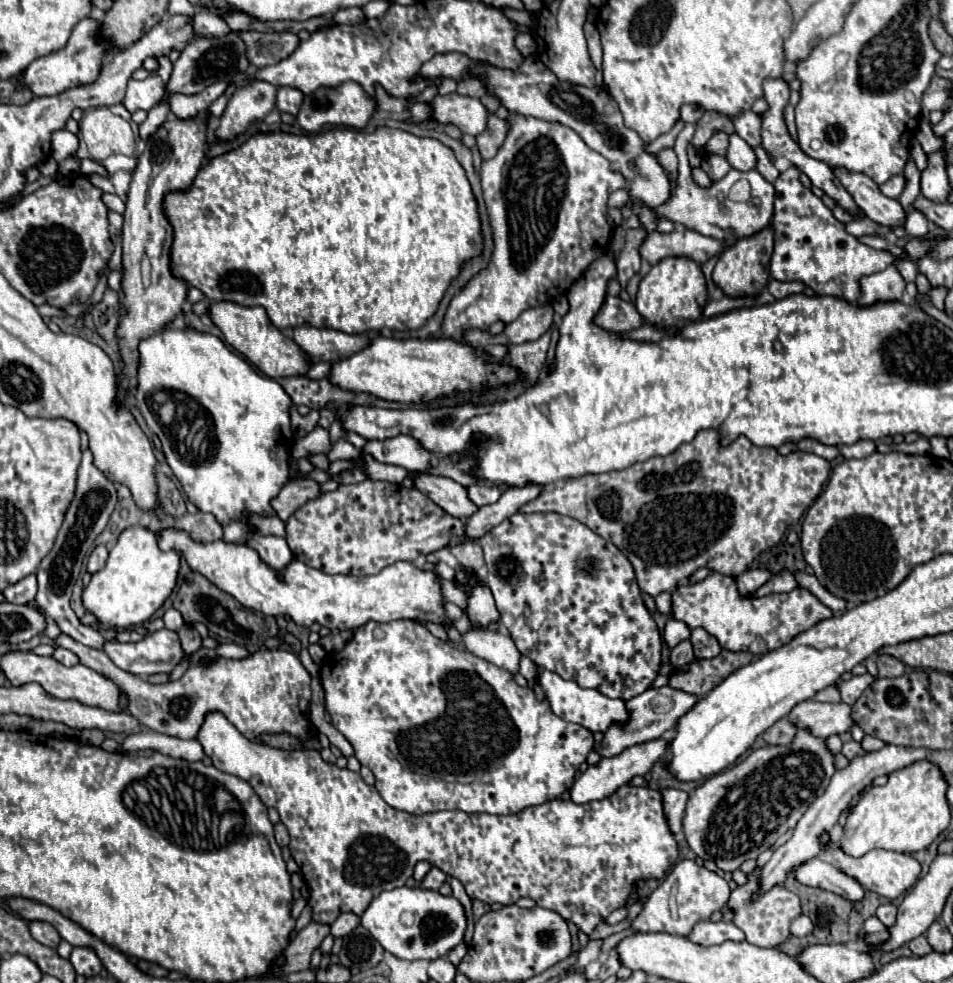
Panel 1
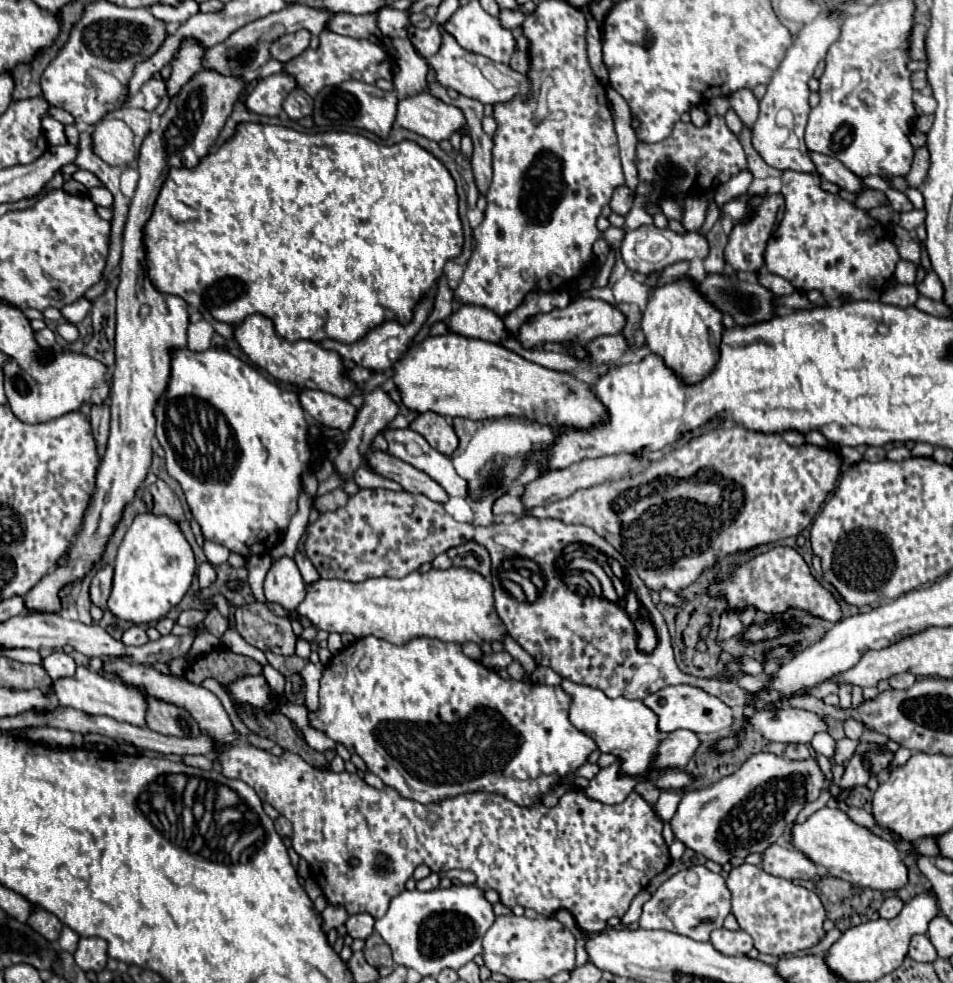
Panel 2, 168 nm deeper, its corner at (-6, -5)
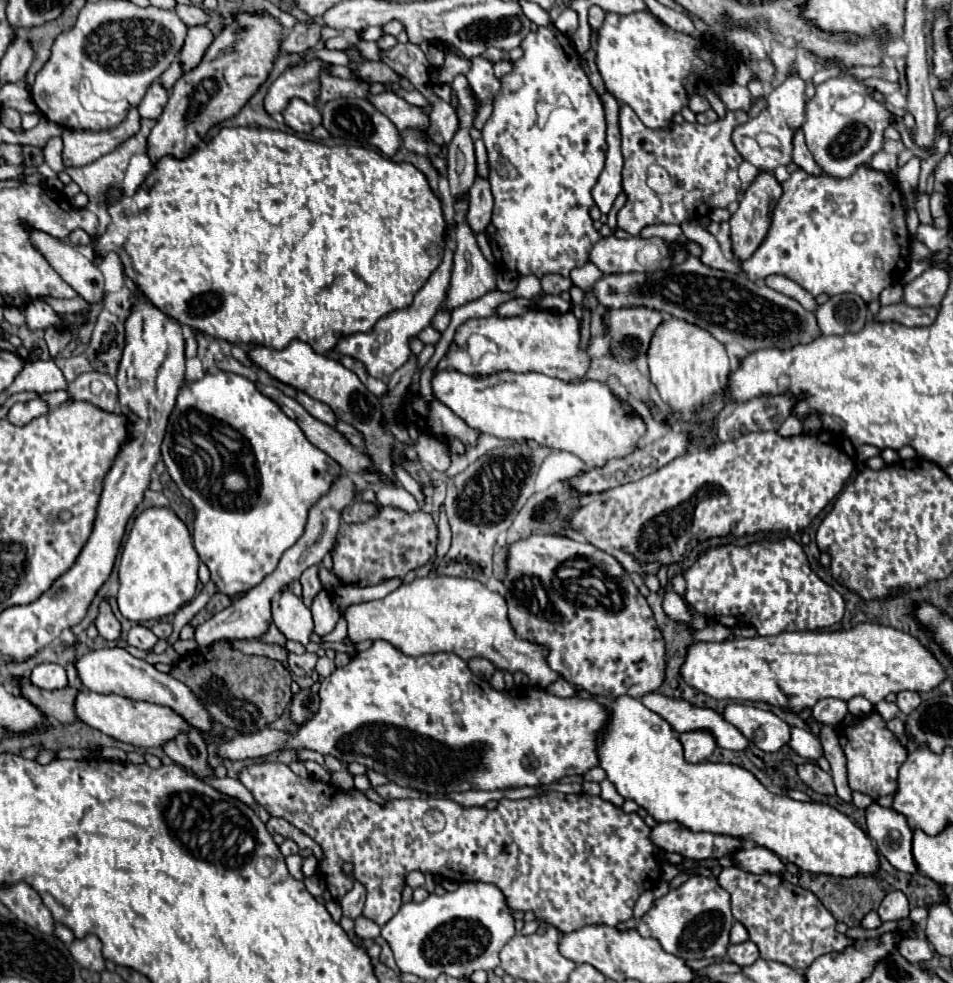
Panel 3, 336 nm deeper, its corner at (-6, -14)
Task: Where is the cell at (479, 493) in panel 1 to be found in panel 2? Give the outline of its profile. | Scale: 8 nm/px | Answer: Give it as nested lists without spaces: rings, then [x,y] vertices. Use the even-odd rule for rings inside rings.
[[[385,429],[383,437],[389,443],[387,453],[427,473],[447,491],[447,495],[467,495],[467,481],[455,473],[449,457],[433,449],[419,433],[415,433],[413,429]]]

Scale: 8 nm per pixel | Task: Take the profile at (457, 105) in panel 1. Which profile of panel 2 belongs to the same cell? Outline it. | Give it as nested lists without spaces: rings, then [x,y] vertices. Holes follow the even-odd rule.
[[[427,91],[399,99],[397,125],[431,141],[449,139],[459,127],[467,127],[461,109],[443,103]]]

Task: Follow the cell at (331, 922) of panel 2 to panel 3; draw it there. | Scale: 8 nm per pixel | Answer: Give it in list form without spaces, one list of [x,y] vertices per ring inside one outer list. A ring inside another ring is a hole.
[[[355,882],[353,890],[345,894],[345,898],[339,900],[339,906],[343,910],[343,916],[345,918],[351,918],[355,920],[357,916],[361,916],[361,910],[363,910],[363,904],[365,904],[365,888],[363,884]]]

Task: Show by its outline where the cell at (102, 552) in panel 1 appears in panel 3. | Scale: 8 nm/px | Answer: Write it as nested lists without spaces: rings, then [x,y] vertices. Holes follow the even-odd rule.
[[[103,598],[103,602],[99,604],[99,616],[95,620],[95,626],[99,630],[99,636],[103,636],[105,640],[117,640],[119,632],[121,632],[121,624],[119,620],[113,616],[109,600]]]

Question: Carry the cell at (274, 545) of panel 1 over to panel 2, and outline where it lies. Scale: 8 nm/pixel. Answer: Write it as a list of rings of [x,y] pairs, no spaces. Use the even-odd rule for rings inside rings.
[[[281,557],[273,563],[265,577],[265,597],[271,603],[279,603],[289,611],[289,619],[301,619],[297,613],[299,603],[305,599],[305,583],[293,559]]]

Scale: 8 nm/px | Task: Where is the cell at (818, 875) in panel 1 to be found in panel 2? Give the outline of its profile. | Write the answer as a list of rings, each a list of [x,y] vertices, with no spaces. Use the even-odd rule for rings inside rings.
[[[783,843],[769,845],[763,851],[761,859],[763,859],[761,867],[775,877],[783,877],[791,881],[797,881],[797,879],[815,881],[815,877],[819,877],[819,871],[815,869],[815,865],[811,865],[811,861],[807,861],[807,857],[799,853],[799,849],[787,847]]]

